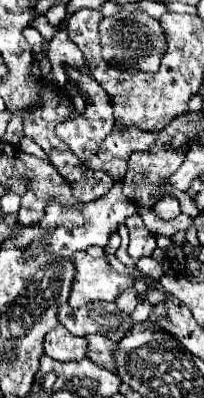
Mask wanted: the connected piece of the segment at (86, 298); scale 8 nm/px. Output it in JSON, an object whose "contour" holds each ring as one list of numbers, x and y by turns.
{"contour":[[77,252,73,262,77,266,77,278,73,282,69,306,79,308,93,300,115,302,123,290,133,288,133,274,113,270,105,256,93,258,87,252]]}

